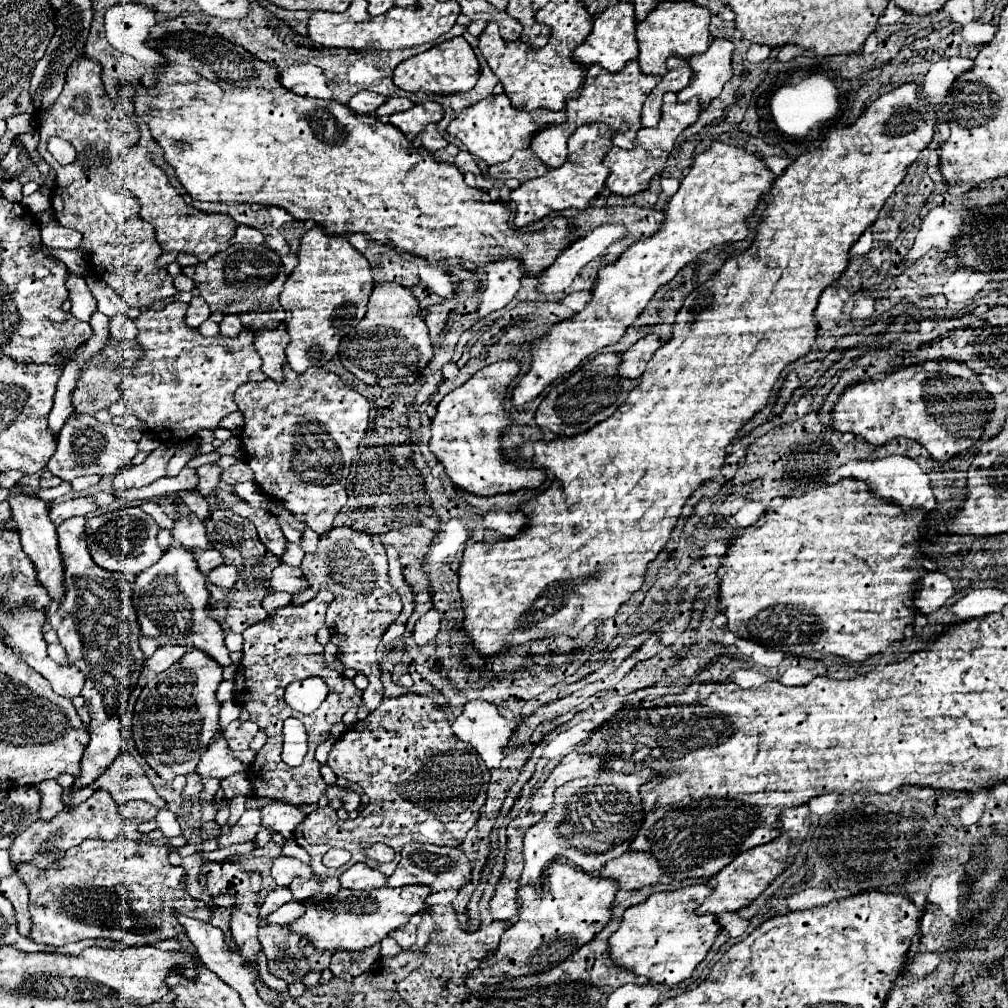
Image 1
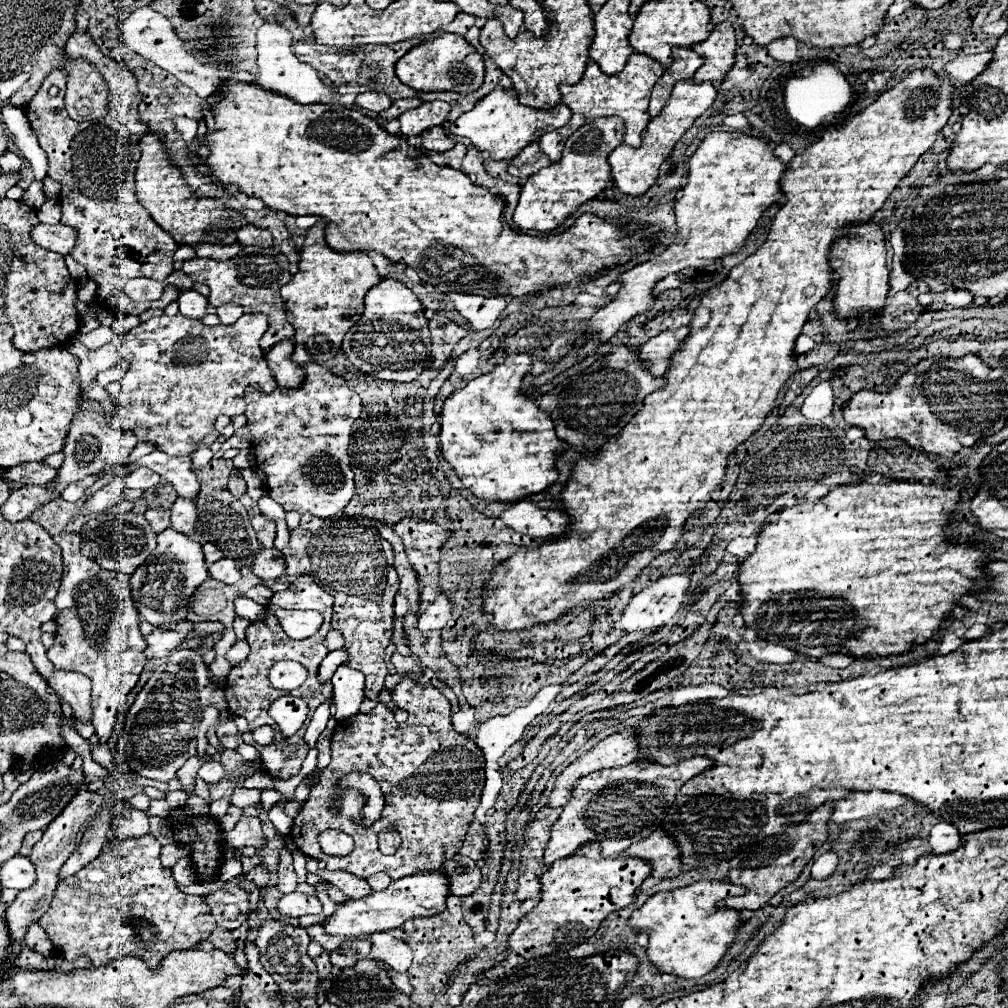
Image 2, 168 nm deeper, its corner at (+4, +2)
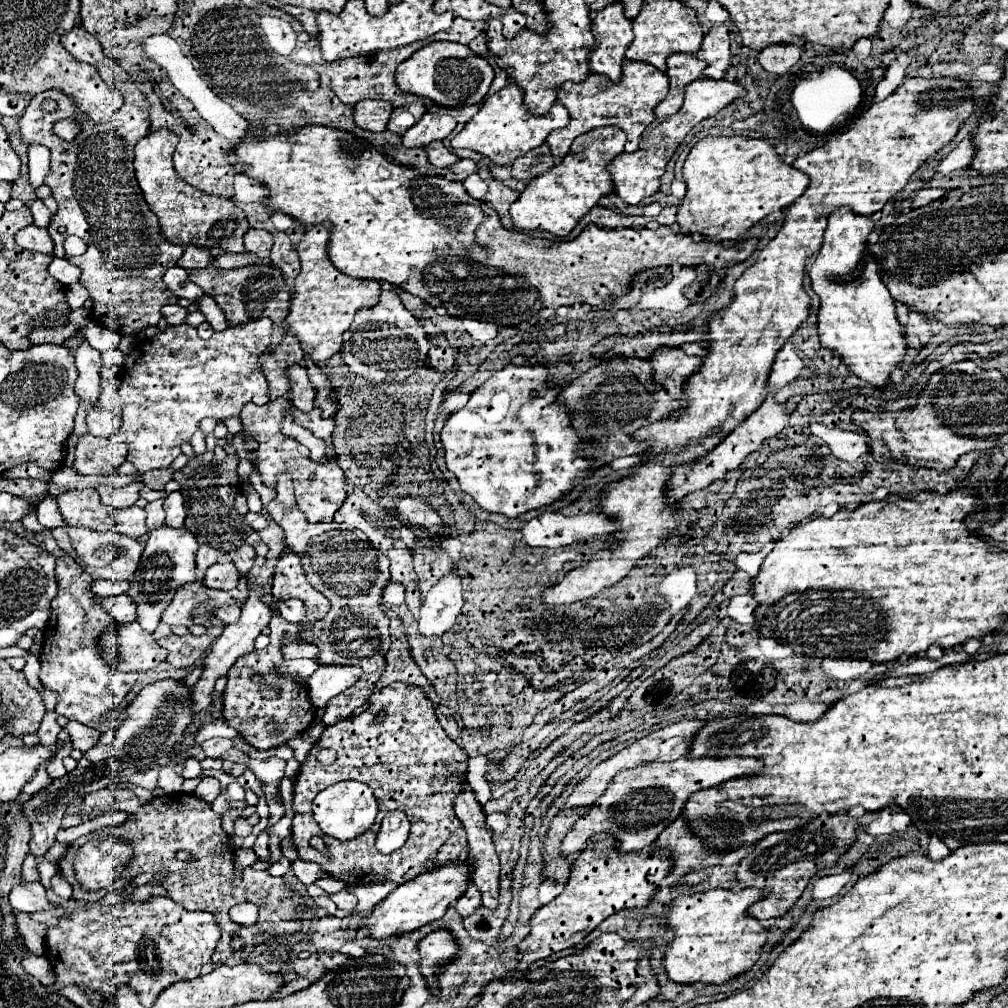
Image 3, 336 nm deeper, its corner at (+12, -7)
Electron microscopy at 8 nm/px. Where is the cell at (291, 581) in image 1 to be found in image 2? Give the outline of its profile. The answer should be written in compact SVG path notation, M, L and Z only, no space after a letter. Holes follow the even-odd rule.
M260 548L254 556L254 564L252 564L252 572L262 578L278 578L284 572L284 558L280 554L280 550L276 548Z

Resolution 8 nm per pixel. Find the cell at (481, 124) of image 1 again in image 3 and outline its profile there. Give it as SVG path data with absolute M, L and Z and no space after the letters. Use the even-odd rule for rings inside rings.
M510 83L504 89L490 95L484 101L484 105L480 107L480 111L450 141L452 149L460 149L460 147L472 149L472 151L478 151L480 155L488 157L496 165L510 165L516 157L528 153L534 147L540 147L554 129L562 129L570 123L568 111L560 103L556 103L548 115L532 115L526 111L522 97L524 97L522 91L514 83Z

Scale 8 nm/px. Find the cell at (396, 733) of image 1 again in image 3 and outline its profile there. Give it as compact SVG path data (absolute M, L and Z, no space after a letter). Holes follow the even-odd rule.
M392 683L372 693L370 707L364 713L326 727L322 737L310 749L308 761L300 767L296 779L292 839L302 861L318 863L324 873L348 885L364 885L374 881L390 881L400 885L418 877L420 873L436 869L430 867L430 863L434 863L440 847L460 827L460 819L454 813L454 799L466 785L468 753L444 733L434 711L434 703L420 687ZM382 709L386 711L386 719L378 727L372 727L372 719ZM322 749L336 751L336 761L332 765L324 765L316 759ZM344 779L366 783L376 793L380 811L378 823L374 823L372 829L351 841L336 841L330 835L326 837L326 833L322 833L322 829L314 823L310 805L322 789ZM396 809L408 815L412 823L410 837L406 845L402 845L392 855L380 855L375 846L380 819L388 811ZM312 835L320 835L326 841L332 853L330 859L324 859L320 853L310 849L308 841Z

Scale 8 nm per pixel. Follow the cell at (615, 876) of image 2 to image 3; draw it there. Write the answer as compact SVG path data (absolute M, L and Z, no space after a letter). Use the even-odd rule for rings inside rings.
M610 837L610 849L602 841L590 841L588 847L578 855L578 859L570 867L570 877L564 885L564 891L552 899L548 905L540 907L532 919L530 919L530 933L522 939L518 945L518 951L522 953L524 961L538 961L544 959L552 953L558 953L568 947L576 947L578 943L584 941L584 937L596 929L596 925L602 923L602 919L610 917L612 913L624 909L624 907L644 907L652 899L652 891L660 885L660 881L668 875L670 869L670 853L660 851L660 853L628 853L628 855L616 855L612 851L612 837Z

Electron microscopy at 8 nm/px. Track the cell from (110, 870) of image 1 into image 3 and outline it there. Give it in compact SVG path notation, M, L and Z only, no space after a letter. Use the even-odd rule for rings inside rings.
M130 881L122 891L122 903L116 905L106 905L104 901L80 901L74 897L66 901L64 909L68 915L46 931L48 957L56 971L56 983L52 991L74 983L86 985L104 997L112 997L112 989L116 989L116 985L128 983L140 993L142 1005L152 1005L160 989L166 989L172 985L172 981L192 979L200 975L200 969L210 961L210 955L220 939L220 929L214 923L214 917L210 913L186 911L170 897L148 897L146 901L132 901L130 897L134 889L136 885Z

